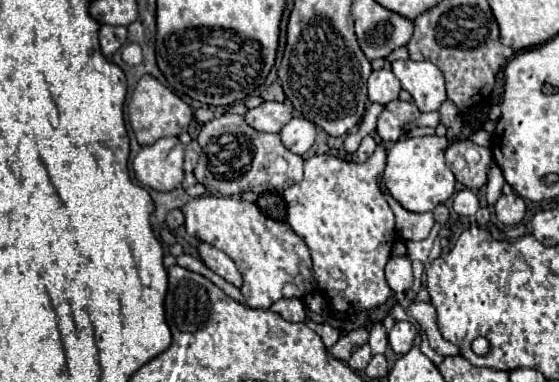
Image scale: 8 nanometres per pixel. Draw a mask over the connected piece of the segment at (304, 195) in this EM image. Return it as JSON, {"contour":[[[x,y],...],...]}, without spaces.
{"contour":[[[378,146],[364,164],[352,164],[330,154],[310,156],[304,162],[304,180],[283,192],[286,220],[310,246],[318,290],[336,314],[368,312],[392,294],[384,278],[384,266],[398,234],[392,210],[378,184],[384,164],[384,146]]]}

